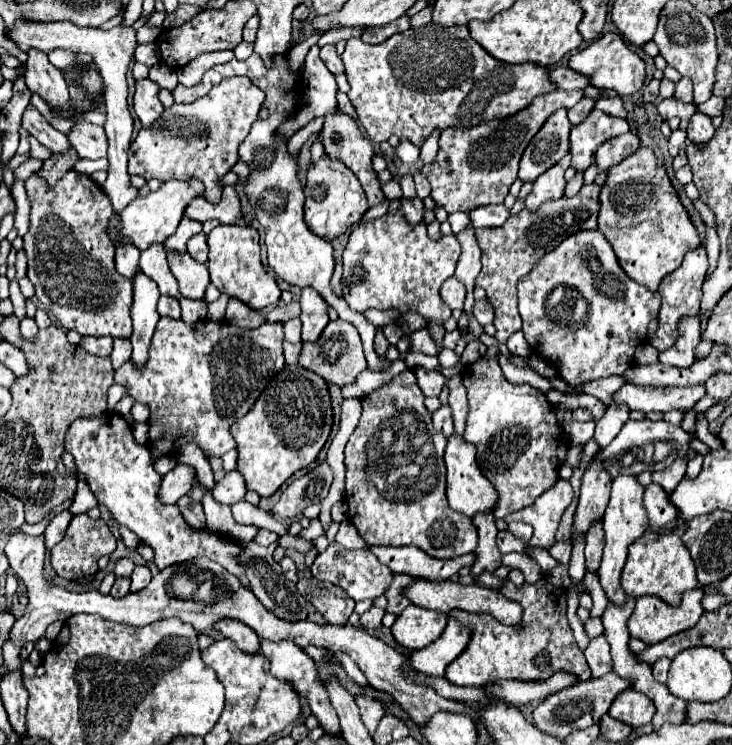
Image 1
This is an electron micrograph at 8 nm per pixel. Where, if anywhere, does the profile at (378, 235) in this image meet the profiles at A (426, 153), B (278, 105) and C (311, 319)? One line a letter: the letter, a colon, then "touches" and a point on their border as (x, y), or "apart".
A: apart
B: touches (349, 306)
C: apart

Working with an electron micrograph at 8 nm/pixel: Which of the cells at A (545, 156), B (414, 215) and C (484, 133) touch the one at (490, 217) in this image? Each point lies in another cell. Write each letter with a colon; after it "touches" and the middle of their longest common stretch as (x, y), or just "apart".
A: apart
B: apart
C: touches (486, 205)

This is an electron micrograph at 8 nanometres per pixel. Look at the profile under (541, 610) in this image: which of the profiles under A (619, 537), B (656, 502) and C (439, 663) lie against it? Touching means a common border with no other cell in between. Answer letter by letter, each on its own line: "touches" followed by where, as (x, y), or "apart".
A: apart
B: apart
C: touches (467, 642)

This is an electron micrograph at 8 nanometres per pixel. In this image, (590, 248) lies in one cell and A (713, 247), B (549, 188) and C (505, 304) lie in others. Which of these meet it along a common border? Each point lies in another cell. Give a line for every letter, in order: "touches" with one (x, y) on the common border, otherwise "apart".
A: apart
B: apart
C: touches (535, 264)

